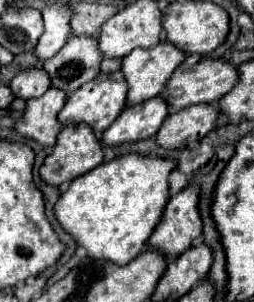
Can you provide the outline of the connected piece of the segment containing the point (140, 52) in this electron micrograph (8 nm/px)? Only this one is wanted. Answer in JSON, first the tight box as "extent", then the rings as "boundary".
{"extent":[122,40,186,104],"boundary":[[[162,40],[152,48],[138,48],[122,60],[122,72],[128,80],[128,104],[140,104],[164,92],[172,72],[186,60],[172,44]]]}

